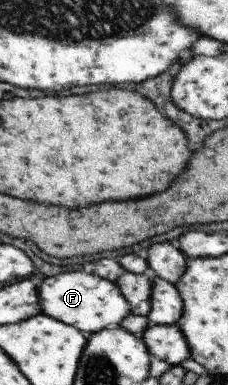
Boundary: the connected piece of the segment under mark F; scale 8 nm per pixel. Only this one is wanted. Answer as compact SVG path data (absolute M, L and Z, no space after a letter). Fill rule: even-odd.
M62 272L52 277L38 277L42 312L65 324L77 327L88 336L109 327L119 327L132 312L131 303L116 283L93 272Z

